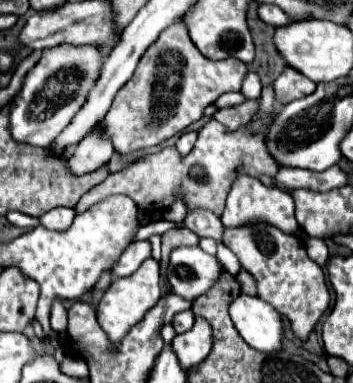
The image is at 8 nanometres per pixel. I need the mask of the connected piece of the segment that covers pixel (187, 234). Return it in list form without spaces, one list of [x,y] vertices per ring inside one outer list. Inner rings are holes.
[[[170,229],[162,235],[162,267],[160,267],[162,279],[166,279],[170,251],[176,247],[182,247],[182,245],[198,245],[198,241],[200,241],[200,237],[196,233],[192,233],[190,229]]]

